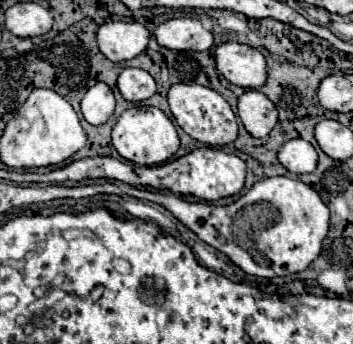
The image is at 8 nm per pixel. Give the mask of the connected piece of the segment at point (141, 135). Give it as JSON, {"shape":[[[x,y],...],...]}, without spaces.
{"shape":[[[132,107],[120,115],[112,129],[112,145],[116,151],[138,165],[158,165],[174,157],[180,147],[180,139],[174,123],[158,107]]]}

